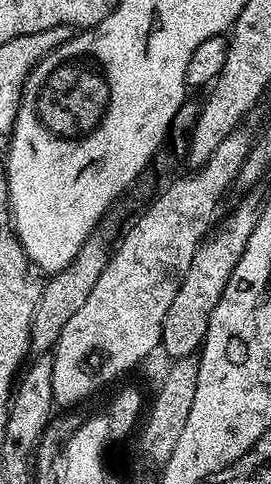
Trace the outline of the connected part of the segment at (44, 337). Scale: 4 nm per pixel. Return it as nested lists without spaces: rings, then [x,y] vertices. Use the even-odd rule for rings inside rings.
[[[103,226],[96,228],[90,238],[81,246],[81,250],[77,250],[77,258],[73,258],[73,262],[69,262],[69,266],[65,266],[65,270],[54,273],[48,279],[51,280],[48,284],[42,285],[31,323],[32,353],[47,354],[54,349],[57,338],[61,338],[61,330],[65,330],[65,322],[69,322],[69,318],[73,318],[73,314],[77,314],[77,310],[81,310],[81,306],[85,303],[85,298],[89,298],[93,286],[97,286],[97,278],[101,278],[101,270],[105,270],[107,265],[109,255],[107,243],[111,239],[113,239],[112,241],[116,239],[114,230],[105,228]]]

